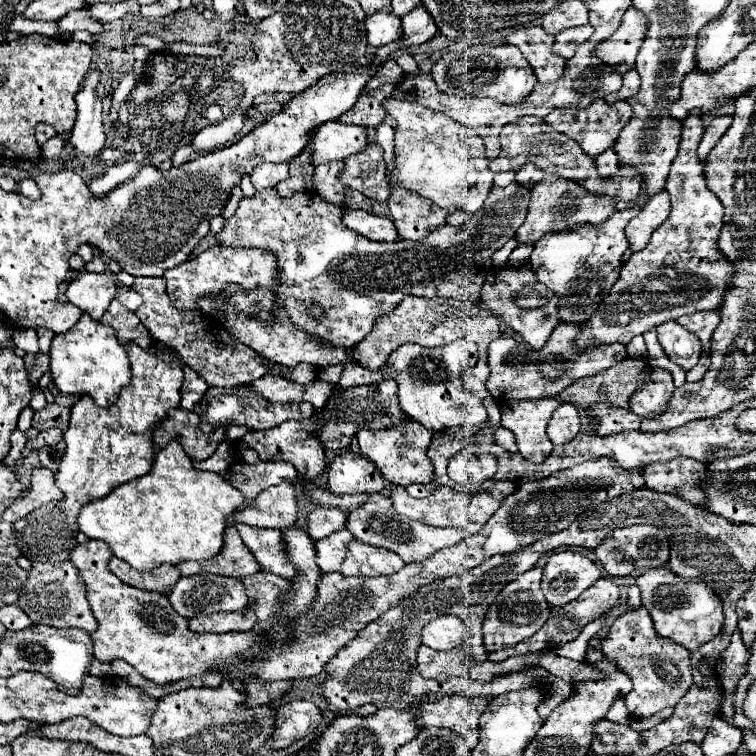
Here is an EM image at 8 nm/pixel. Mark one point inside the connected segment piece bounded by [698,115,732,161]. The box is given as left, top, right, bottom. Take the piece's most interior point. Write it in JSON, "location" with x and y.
{"location":[717,128]}

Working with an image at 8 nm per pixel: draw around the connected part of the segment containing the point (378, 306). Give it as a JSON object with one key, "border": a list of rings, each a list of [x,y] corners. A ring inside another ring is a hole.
{"border":[[[514,171],[496,173],[494,185],[490,189],[490,195],[488,195],[484,207],[474,215],[468,213],[469,218],[466,225],[462,225],[460,229],[452,227],[452,225],[438,227],[438,229],[430,231],[430,235],[422,243],[410,243],[404,239],[398,239],[394,243],[370,241],[370,239],[354,233],[352,229],[348,229],[346,225],[342,225],[342,219],[340,219],[342,207],[320,199],[320,195],[314,191],[310,191],[310,193],[302,191],[290,199],[280,199],[274,189],[266,189],[266,191],[256,193],[254,197],[244,197],[240,201],[240,207],[236,209],[236,213],[230,219],[226,219],[222,231],[216,233],[216,245],[234,247],[234,249],[240,249],[240,247],[262,249],[262,251],[272,253],[278,263],[276,271],[278,271],[280,285],[278,285],[278,289],[272,289],[272,291],[262,289],[262,287],[258,287],[254,291],[246,291],[238,285],[230,285],[230,287],[226,287],[226,291],[216,295],[214,299],[210,299],[210,297],[198,299],[196,305],[204,317],[214,319],[216,323],[222,323],[222,319],[226,317],[224,307],[232,305],[246,315],[258,316],[266,325],[272,323],[272,311],[282,307],[288,313],[288,319],[300,331],[312,335],[316,341],[330,343],[332,347],[350,349],[370,333],[374,319],[380,313],[392,311],[406,295],[422,295],[422,297],[438,295],[438,297],[454,297],[454,299],[478,303],[480,295],[460,295],[462,293],[460,289],[464,289],[464,281],[468,281],[466,275],[476,275],[480,267],[490,267],[492,253],[516,235],[518,227],[524,223],[526,213],[528,213],[530,191],[526,187],[522,187],[520,183],[516,183],[514,177],[516,177]],[[310,303],[322,303],[322,307],[326,307],[326,319],[310,319],[306,315]]]}

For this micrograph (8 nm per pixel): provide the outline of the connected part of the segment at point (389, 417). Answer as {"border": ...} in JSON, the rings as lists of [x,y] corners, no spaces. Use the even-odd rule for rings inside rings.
{"border":[[[384,379],[382,383],[350,387],[350,389],[338,387],[338,391],[328,399],[328,403],[324,407],[326,425],[318,433],[322,445],[328,451],[346,449],[350,445],[352,437],[362,427],[366,427],[366,429],[386,429],[386,427],[392,427],[392,425],[400,423],[404,419],[404,413],[402,413],[400,405],[398,405],[396,391],[398,391],[398,383],[394,379]]]}

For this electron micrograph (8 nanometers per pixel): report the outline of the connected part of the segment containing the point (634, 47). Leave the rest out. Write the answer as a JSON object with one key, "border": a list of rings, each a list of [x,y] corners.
{"border":[[[630,7],[622,17],[618,33],[598,43],[592,53],[600,57],[606,65],[612,65],[620,75],[624,75],[634,67],[634,59],[638,55],[644,37],[646,37],[646,21],[642,19],[642,15],[638,15],[638,11],[634,11],[634,7]]]}

